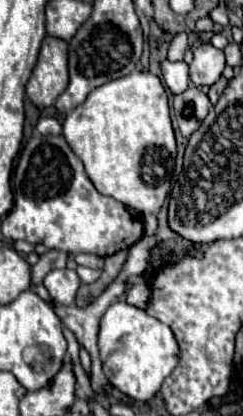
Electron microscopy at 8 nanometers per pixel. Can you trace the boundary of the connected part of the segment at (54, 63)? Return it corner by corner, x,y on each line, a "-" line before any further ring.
56,37
42,41
38,63
26,83
28,99
38,107
50,107
68,87
68,43

